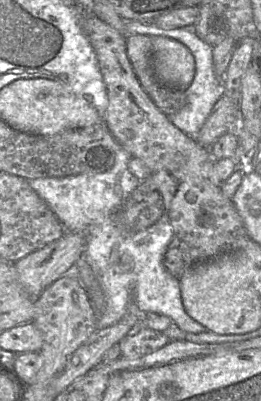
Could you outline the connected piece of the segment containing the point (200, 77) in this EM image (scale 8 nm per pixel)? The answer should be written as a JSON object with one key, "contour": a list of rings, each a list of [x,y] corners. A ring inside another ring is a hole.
{"contour":[[[127,21],[125,26],[125,33],[127,35],[146,35],[149,37],[164,36],[177,40],[184,44],[192,53],[195,60],[195,76],[185,91],[186,104],[176,114],[170,117],[173,124],[185,134],[195,138],[202,126],[206,122],[215,104],[224,94],[224,86],[217,77],[212,57],[212,46],[202,41],[194,32],[192,28],[176,28],[172,30],[161,29],[154,23],[141,23],[139,21]]]}

